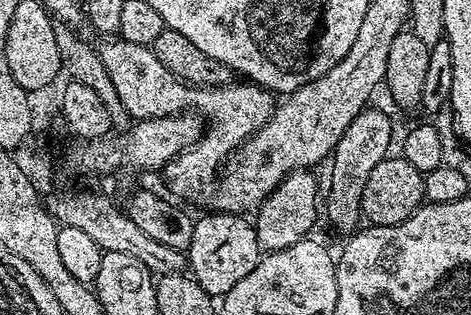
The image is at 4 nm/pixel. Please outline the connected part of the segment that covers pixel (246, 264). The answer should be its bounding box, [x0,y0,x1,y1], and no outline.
[187,211,261,298]

